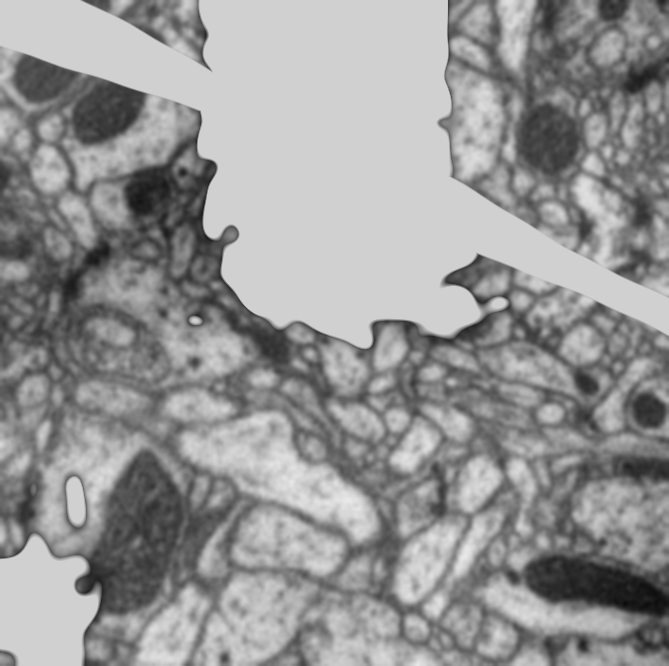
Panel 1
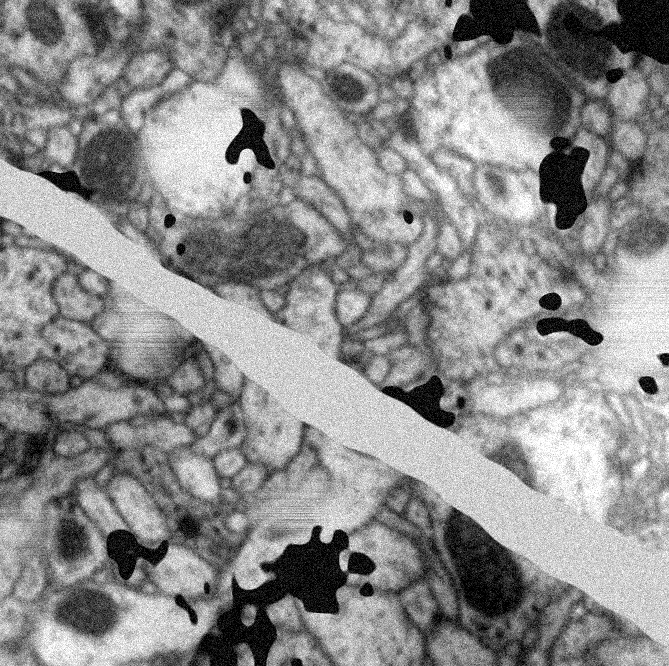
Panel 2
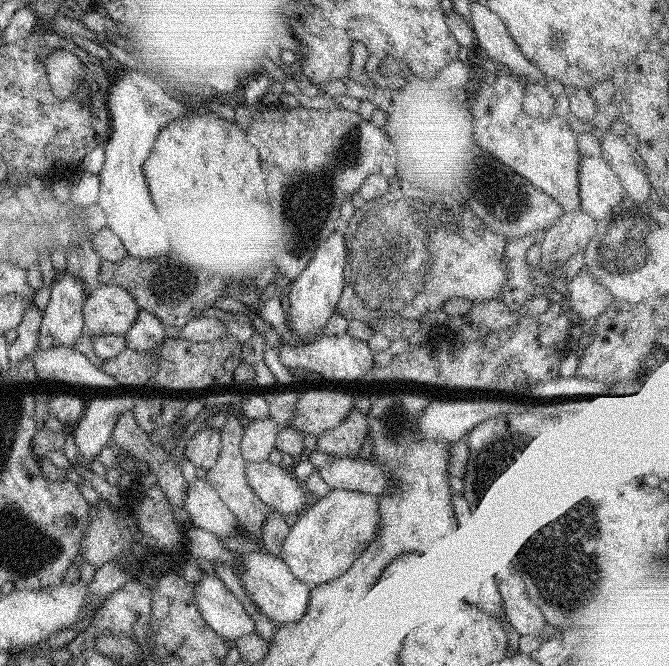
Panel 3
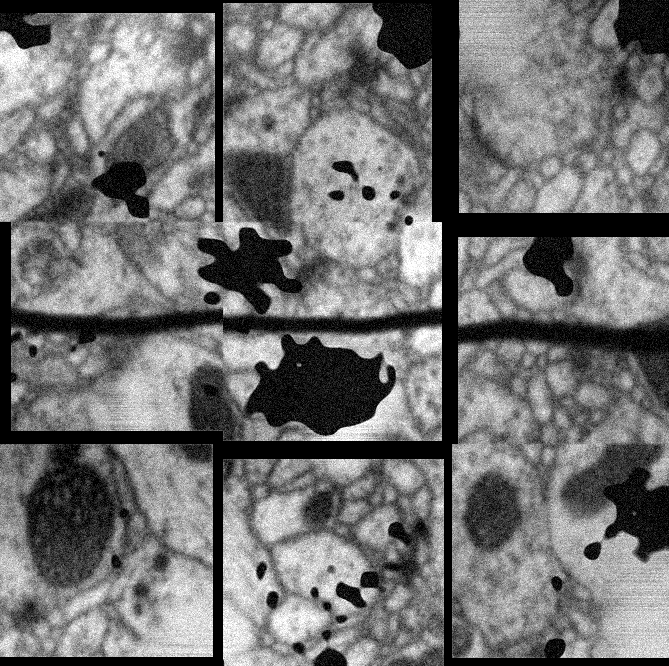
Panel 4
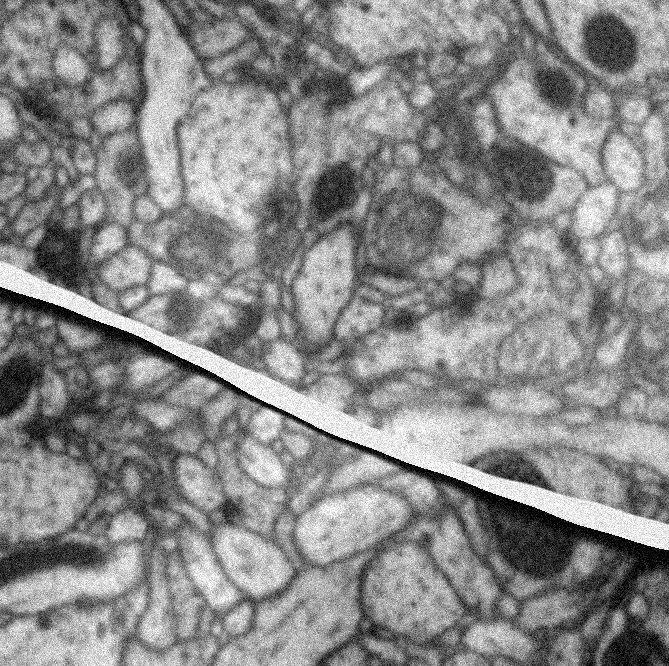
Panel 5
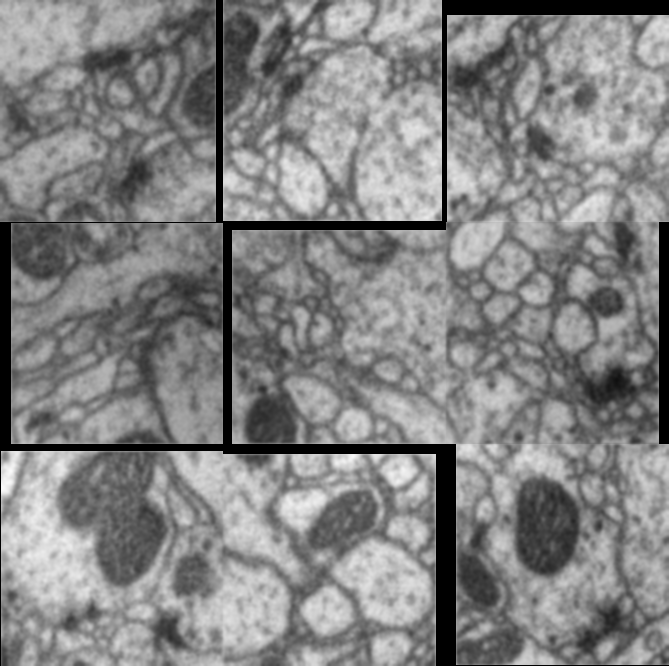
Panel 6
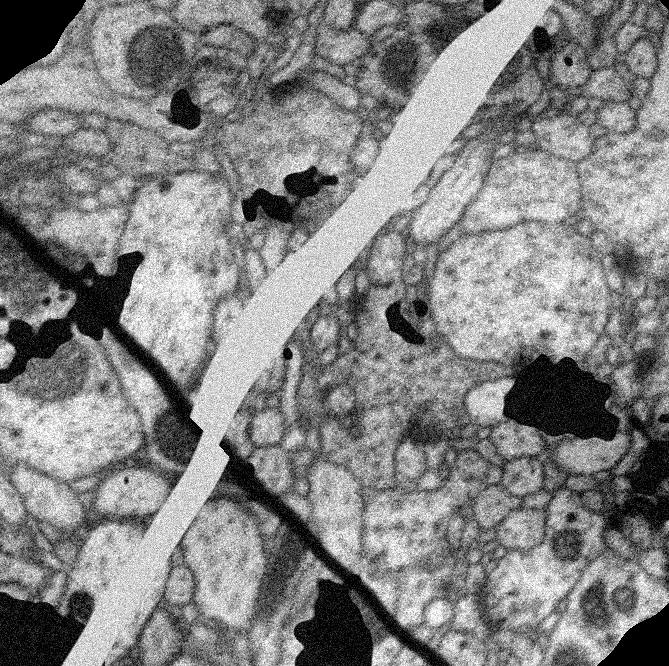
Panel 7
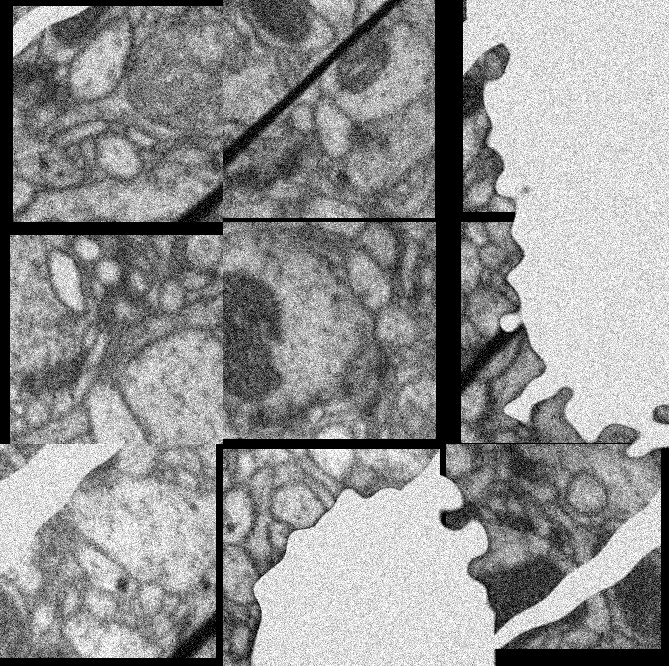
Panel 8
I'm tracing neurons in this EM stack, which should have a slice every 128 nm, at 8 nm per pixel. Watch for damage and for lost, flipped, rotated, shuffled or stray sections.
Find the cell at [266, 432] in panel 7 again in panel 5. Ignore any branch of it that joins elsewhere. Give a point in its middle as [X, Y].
[285, 362]

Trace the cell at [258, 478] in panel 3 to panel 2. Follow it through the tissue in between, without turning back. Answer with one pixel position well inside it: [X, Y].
[197, 476]

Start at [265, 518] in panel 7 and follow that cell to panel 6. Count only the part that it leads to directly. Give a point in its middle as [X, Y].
[414, 531]

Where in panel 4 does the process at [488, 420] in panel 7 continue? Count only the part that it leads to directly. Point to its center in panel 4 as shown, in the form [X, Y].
[424, 241]

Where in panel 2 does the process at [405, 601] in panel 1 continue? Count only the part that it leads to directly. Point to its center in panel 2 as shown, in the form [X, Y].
[178, 571]

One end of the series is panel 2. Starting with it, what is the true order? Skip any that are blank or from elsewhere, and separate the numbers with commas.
2, 1, 5, 3, 8, 4, 6, 7

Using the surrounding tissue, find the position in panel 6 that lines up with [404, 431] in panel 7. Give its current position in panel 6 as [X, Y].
[443, 345]

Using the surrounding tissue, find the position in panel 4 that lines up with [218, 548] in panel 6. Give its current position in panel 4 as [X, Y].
[157, 540]

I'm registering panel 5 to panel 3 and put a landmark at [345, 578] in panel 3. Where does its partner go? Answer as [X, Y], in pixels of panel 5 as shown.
[343, 567]

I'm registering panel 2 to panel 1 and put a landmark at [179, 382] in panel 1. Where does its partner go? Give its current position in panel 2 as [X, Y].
[476, 371]

